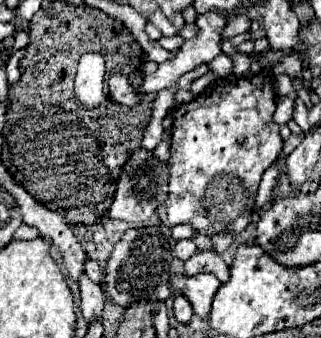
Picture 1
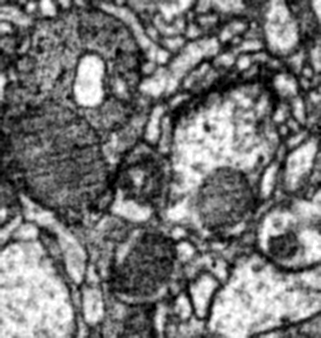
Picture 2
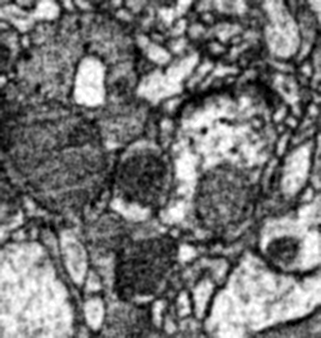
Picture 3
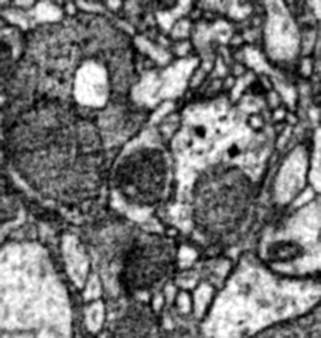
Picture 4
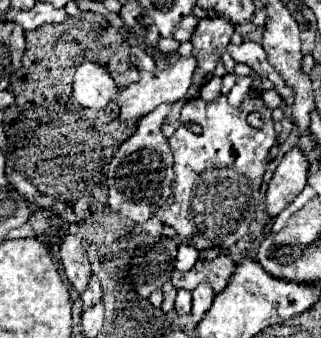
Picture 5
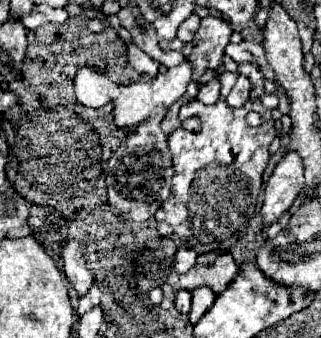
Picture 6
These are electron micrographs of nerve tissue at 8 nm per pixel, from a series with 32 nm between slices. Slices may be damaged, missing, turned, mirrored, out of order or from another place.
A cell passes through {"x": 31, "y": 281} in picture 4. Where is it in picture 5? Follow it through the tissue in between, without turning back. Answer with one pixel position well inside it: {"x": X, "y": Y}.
{"x": 17, "y": 320}

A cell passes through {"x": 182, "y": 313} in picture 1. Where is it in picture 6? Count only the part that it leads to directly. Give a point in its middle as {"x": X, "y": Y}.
{"x": 183, "y": 303}

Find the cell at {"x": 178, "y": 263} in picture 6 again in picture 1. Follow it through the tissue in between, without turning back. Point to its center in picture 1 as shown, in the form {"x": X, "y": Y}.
{"x": 185, "y": 249}

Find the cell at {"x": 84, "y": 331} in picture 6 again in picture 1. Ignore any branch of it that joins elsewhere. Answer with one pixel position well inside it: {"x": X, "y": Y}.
{"x": 92, "y": 295}

